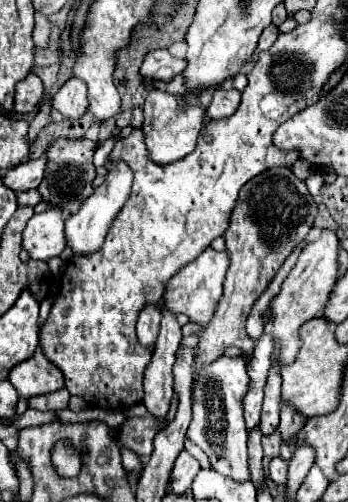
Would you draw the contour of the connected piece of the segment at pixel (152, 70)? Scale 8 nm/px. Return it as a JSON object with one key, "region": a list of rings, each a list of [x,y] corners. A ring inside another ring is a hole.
{"region":[[[157,49],[157,51],[149,51],[141,63],[139,73],[143,75],[143,79],[151,81],[165,81],[169,83],[177,73],[181,73],[185,69],[185,61],[183,59],[175,59],[169,55],[169,51],[165,49]]]}

